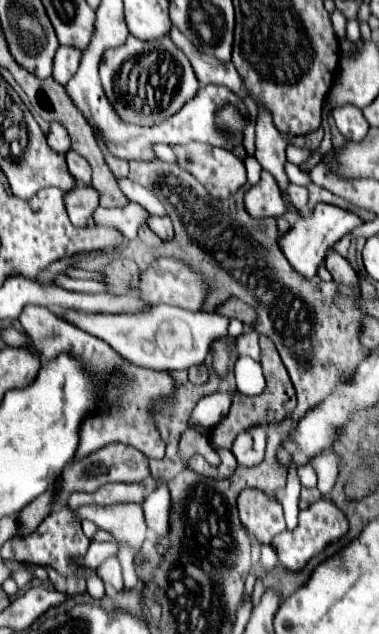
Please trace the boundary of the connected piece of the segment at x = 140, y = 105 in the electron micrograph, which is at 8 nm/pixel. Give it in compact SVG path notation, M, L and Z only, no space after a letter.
M129 37L125 45L107 49L107 53L103 55L99 73L101 73L103 89L109 97L109 101L115 105L119 117L123 117L125 121L131 121L135 125L151 127L151 125L157 125L157 123L165 121L167 117L175 115L191 97L195 97L195 93L199 89L199 81L187 61L171 67L171 87L167 87L163 83L163 79L161 79L159 87L147 87L147 85L153 85L149 79L147 81L129 81L129 71L127 71L129 61L139 57L139 53L143 53L143 51L151 51L149 41L139 41L135 37Z

